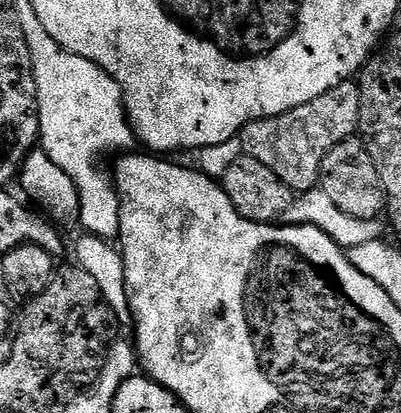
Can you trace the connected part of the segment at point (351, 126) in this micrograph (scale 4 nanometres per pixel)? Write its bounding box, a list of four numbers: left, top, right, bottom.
[238,79,362,194]

